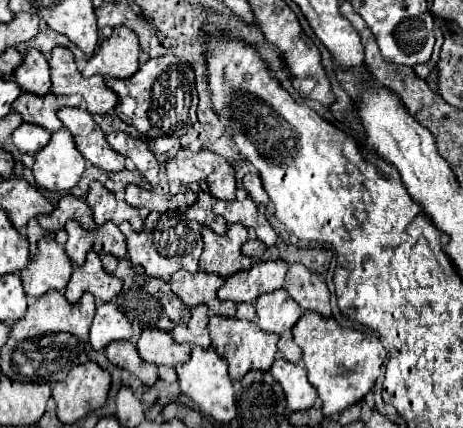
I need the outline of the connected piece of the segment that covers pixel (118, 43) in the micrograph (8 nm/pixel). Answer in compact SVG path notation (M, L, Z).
M129 27L113 29L109 39L103 39L97 51L87 61L81 71L85 77L103 75L127 79L139 69L139 41L137 35Z

